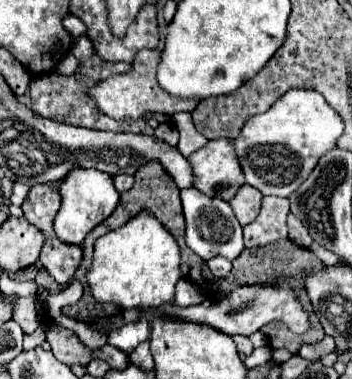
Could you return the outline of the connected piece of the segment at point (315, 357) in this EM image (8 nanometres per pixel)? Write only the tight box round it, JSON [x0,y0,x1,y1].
[299,337,335,361]

